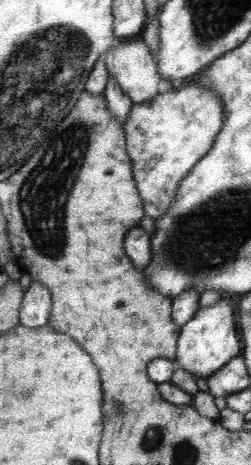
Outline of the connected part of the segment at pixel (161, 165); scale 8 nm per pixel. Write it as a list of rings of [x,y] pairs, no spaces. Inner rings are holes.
[[[186,81],[178,89],[157,93],[151,100],[131,104],[125,126],[126,153],[133,165],[133,178],[142,197],[145,214],[155,220],[174,202],[182,179],[206,156],[225,116],[219,95],[213,89]]]

